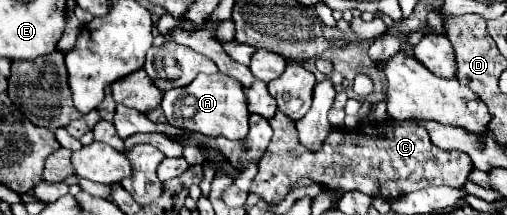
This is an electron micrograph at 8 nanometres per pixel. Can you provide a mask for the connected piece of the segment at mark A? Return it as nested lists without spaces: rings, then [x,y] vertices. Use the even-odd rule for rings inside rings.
[[[222,72],[198,74],[188,86],[164,92],[160,106],[168,122],[182,130],[200,132],[204,136],[226,136],[230,140],[244,140],[248,134],[248,98],[240,82]]]

